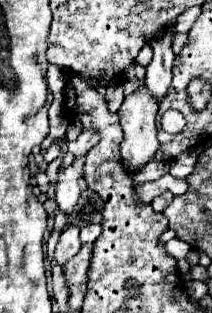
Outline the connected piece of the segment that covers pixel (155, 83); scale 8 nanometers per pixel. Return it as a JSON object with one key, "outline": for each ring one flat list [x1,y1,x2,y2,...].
{"outline":[[171,33,159,35,153,43,153,59,147,65,147,77,145,87,151,91,157,103,165,97,169,85,171,85,171,67,173,67,173,51,171,51]]}

